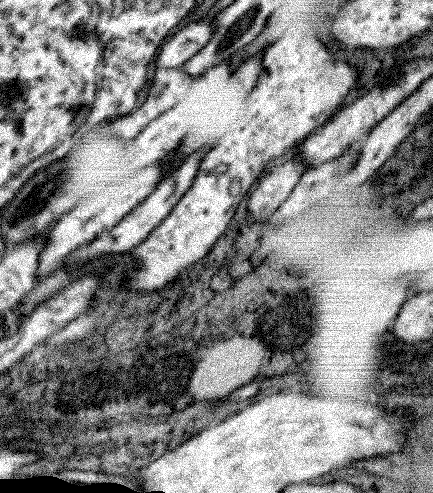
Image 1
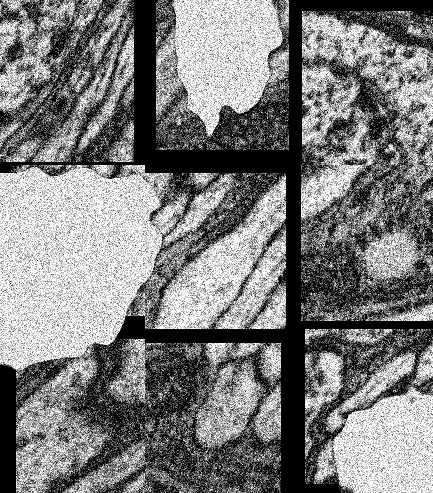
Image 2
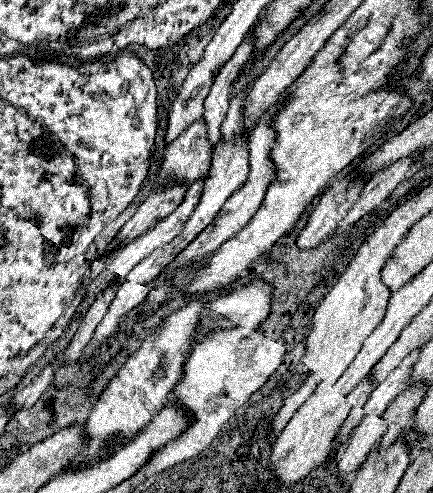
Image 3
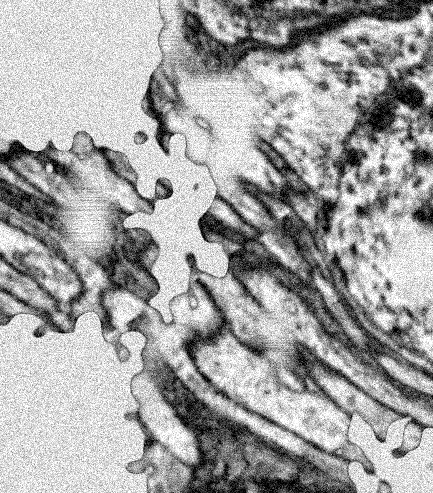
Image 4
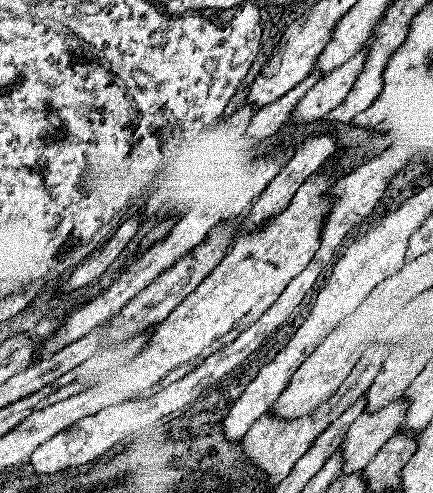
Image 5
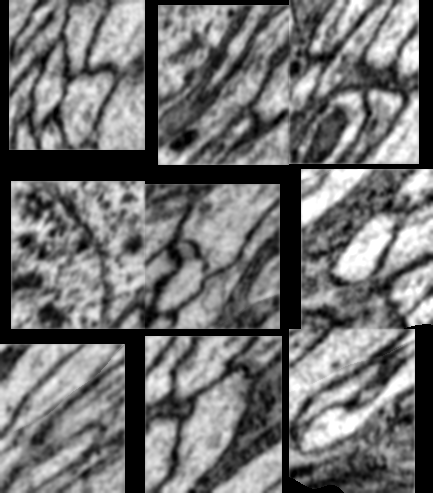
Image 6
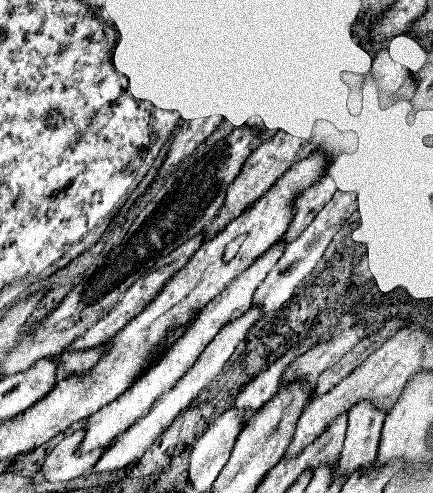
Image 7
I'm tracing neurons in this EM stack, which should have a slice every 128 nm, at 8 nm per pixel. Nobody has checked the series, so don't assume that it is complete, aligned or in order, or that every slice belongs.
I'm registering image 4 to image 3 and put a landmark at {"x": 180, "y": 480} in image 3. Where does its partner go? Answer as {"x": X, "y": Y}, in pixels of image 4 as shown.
{"x": 272, "y": 449}

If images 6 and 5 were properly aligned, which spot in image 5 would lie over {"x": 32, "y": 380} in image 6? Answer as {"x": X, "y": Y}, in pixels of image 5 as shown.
{"x": 418, "y": 223}

